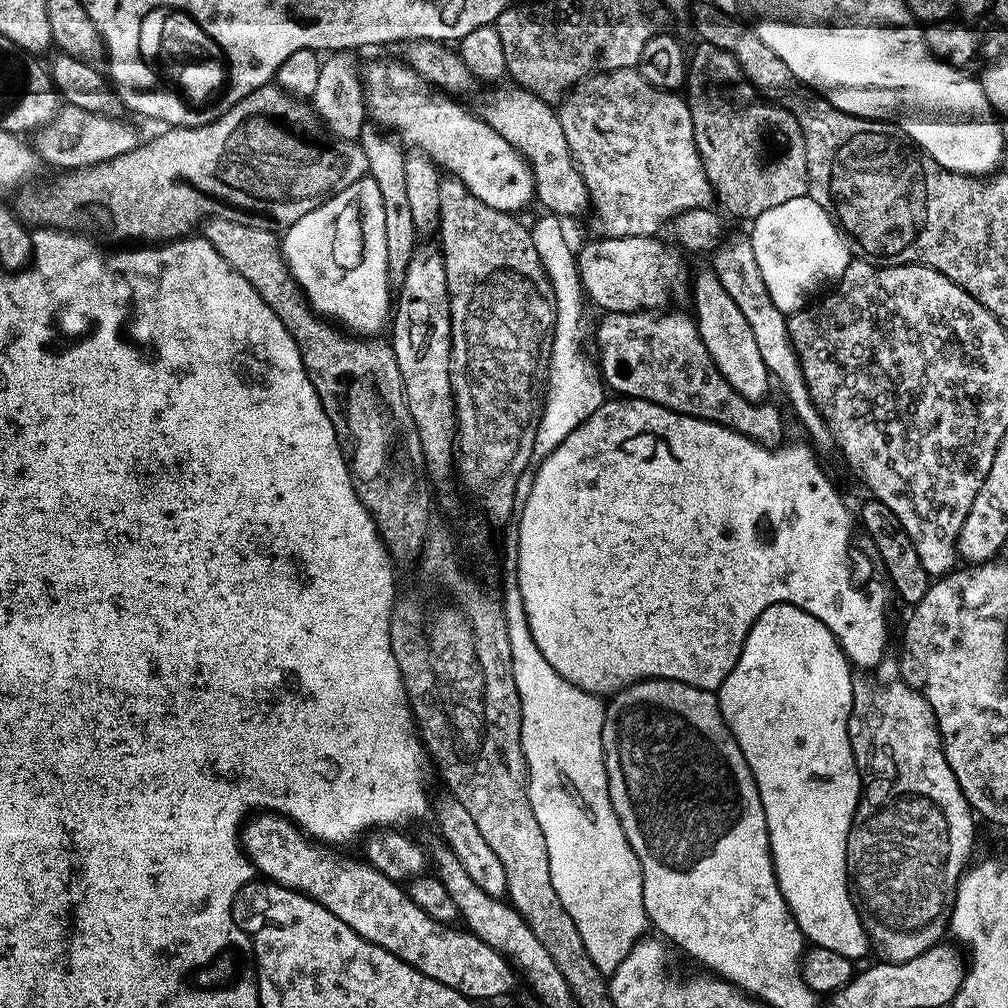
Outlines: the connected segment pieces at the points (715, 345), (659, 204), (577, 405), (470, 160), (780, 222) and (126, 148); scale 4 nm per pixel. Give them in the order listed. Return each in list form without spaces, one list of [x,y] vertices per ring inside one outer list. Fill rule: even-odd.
[[[705,270],[705,272],[695,273],[690,284],[690,297],[696,303],[694,319],[696,329],[714,362],[714,366],[742,394],[742,398],[763,401],[768,392],[770,377],[766,362],[762,362],[762,354],[758,351],[758,342],[754,338],[754,330],[750,330],[750,322],[746,322],[746,317],[742,315],[742,310],[738,310],[734,298],[722,290],[722,282],[718,282],[715,272]]]
[[[619,68],[613,72],[593,72],[591,76],[581,80],[572,87],[571,92],[559,101],[558,115],[562,122],[562,134],[566,134],[566,146],[570,146],[572,161],[576,164],[578,174],[582,176],[582,182],[588,191],[588,203],[590,205],[590,217],[592,216],[592,228],[600,238],[622,238],[623,236],[643,236],[655,233],[655,228],[660,228],[679,212],[688,208],[706,208],[713,203],[714,193],[712,183],[706,178],[706,170],[700,161],[700,155],[694,142],[694,126],[688,113],[688,102],[683,95],[667,88],[655,88],[642,78],[642,74],[636,68]]]
[[[540,214],[536,220],[536,225],[533,223],[530,228],[534,240],[534,250],[538,252],[538,258],[548,275],[548,281],[554,290],[554,298],[556,299],[556,330],[552,334],[552,346],[546,357],[546,391],[542,396],[540,421],[536,427],[534,446],[532,447],[532,455],[537,461],[544,460],[549,456],[563,442],[566,434],[570,434],[584,420],[588,420],[590,414],[594,414],[594,410],[601,408],[606,399],[606,388],[601,377],[594,368],[592,370],[591,366],[588,365],[587,358],[580,353],[580,300],[582,301],[580,277],[576,273],[574,248],[568,245],[568,240],[564,237],[564,228],[560,224],[563,224],[561,217]]]
[[[372,60],[362,68],[367,115],[379,127],[399,137],[405,145],[412,144],[408,146],[414,146],[415,151],[424,152],[437,168],[443,170],[449,177],[462,181],[466,190],[470,190],[470,194],[478,198],[478,202],[486,202],[486,206],[494,210],[513,214],[519,213],[519,208],[526,207],[528,203],[533,203],[536,187],[532,181],[532,170],[528,167],[528,162],[521,158],[520,152],[514,150],[510,142],[506,142],[506,138],[502,138],[502,134],[498,134],[498,130],[491,128],[477,113],[475,116],[474,113],[467,112],[456,101],[459,99],[441,92],[433,84],[422,79],[407,62],[397,60]]]
[[[789,205],[773,206],[751,221],[750,239],[754,246],[754,259],[758,262],[758,271],[762,273],[762,282],[770,290],[770,302],[778,306],[785,314],[801,312],[809,307],[808,295],[816,292],[832,276],[832,232],[831,219],[788,220]]]
[[[65,103],[60,106],[49,124],[41,126],[35,133],[34,147],[45,165],[53,164],[56,170],[71,170],[82,166],[94,166],[98,162],[106,162],[110,158],[118,158],[118,154],[126,154],[141,143],[139,136],[120,118],[104,115],[103,112],[82,110],[82,106]]]

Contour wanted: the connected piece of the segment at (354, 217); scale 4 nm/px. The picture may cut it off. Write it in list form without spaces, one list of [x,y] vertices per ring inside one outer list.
[[[364,176],[358,182],[346,186],[346,190],[329,196],[324,203],[318,205],[314,210],[310,210],[310,214],[302,214],[302,218],[298,218],[298,222],[294,222],[289,228],[283,229],[280,251],[284,253],[284,263],[288,266],[288,272],[295,278],[300,291],[308,297],[313,312],[335,322],[337,325],[343,326],[349,333],[357,336],[372,338],[383,333],[380,332],[383,328],[385,331],[390,320],[390,292],[388,296],[390,285],[388,282],[388,263],[386,262],[386,218],[382,211],[382,193],[379,192],[372,176]]]

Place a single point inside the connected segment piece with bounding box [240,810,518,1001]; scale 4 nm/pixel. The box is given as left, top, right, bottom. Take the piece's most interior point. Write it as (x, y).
(377, 908)

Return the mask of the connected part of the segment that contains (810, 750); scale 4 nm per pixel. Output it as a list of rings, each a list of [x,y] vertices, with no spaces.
[[[775,604],[762,610],[762,614],[758,614],[758,618],[750,626],[734,670],[730,670],[726,682],[722,682],[722,686],[718,689],[718,699],[722,718],[732,731],[732,737],[738,742],[738,746],[750,766],[750,774],[758,786],[758,794],[762,798],[762,810],[766,814],[768,841],[772,851],[772,864],[776,868],[776,881],[802,930],[805,941],[817,948],[834,950],[834,954],[842,954],[853,962],[860,962],[860,959],[867,954],[868,948],[870,952],[870,941],[864,923],[860,921],[860,915],[848,886],[848,835],[852,829],[852,819],[862,795],[860,771],[856,769],[856,760],[852,756],[850,734],[848,733],[848,719],[852,709],[853,675],[854,669],[849,664],[844,651],[840,649],[840,644],[834,638],[834,634],[830,634],[830,630],[826,626],[822,626],[822,622],[818,618],[814,618],[814,614],[806,614],[806,610],[793,604]]]

